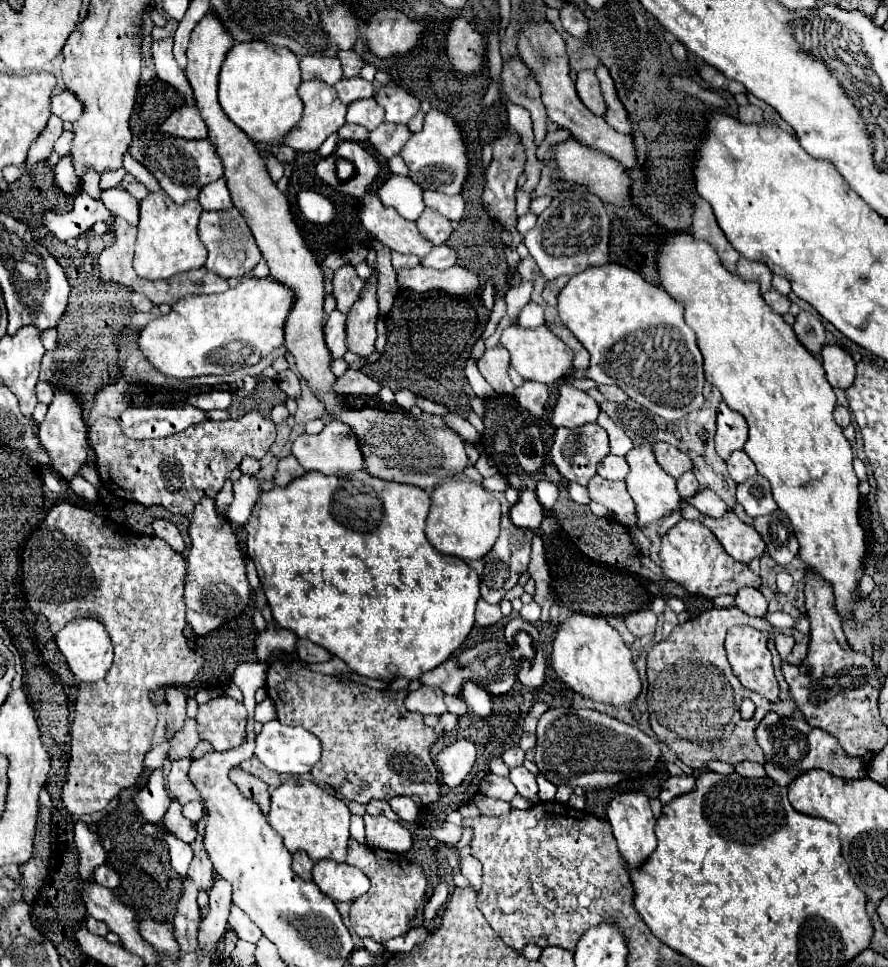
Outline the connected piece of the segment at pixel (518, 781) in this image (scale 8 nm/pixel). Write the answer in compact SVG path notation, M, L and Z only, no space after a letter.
M514 767L510 771L510 781L516 785L518 795L526 797L532 805L540 803L538 797L538 785L536 785L536 777L526 769L526 767Z

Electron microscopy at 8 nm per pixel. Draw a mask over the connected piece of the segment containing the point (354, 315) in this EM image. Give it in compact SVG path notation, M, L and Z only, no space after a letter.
M372 275L362 297L354 303L346 319L346 347L348 351L370 357L374 353L376 341L376 321L378 321L378 301L376 301L376 275Z

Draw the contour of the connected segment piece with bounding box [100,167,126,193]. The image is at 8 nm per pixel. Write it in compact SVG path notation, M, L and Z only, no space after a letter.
M124 167L122 169L116 169L116 171L106 171L100 177L100 193L106 191L106 189L110 189L110 187L114 187L114 185L118 185L124 175L126 175L126 169Z

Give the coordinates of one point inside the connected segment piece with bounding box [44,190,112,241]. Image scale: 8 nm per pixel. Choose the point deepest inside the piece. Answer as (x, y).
(86, 211)

